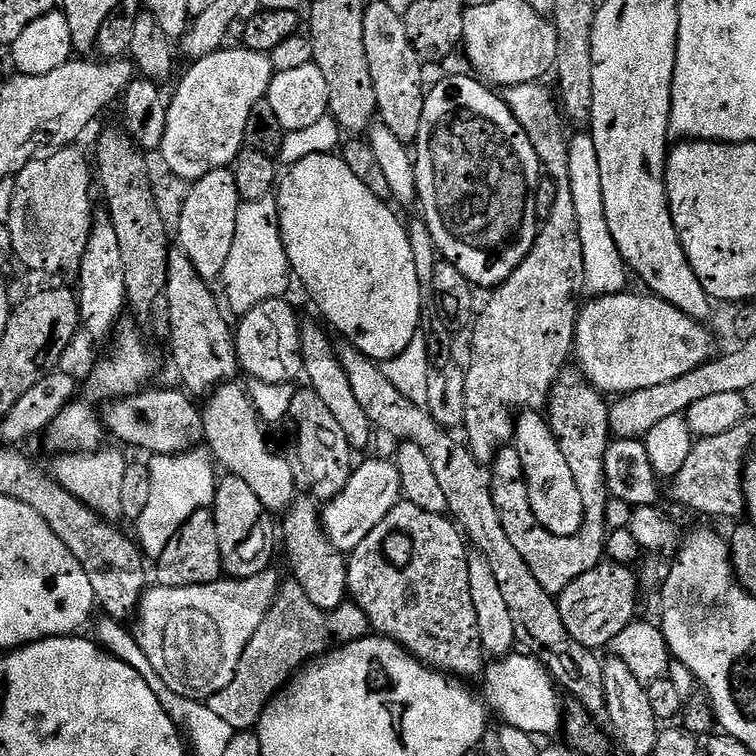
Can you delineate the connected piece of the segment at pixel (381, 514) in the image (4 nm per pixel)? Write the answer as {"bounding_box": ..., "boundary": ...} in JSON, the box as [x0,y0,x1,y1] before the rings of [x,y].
{"bounding_box":[322,459,404,554],"boundary":[[[391,459],[368,460],[365,464],[357,463],[352,470],[352,477],[346,486],[337,496],[327,501],[322,508],[322,519],[324,529],[334,542],[339,552],[351,554],[360,545],[362,538],[386,518],[394,510],[394,506],[400,503],[404,483],[400,481],[400,471],[396,468]]]}

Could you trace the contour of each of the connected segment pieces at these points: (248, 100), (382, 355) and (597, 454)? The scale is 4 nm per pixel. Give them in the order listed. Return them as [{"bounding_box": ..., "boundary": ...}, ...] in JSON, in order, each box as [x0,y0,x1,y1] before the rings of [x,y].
[{"bounding_box":[158,46,274,182],"boundary":[[[225,46],[218,52],[211,52],[191,65],[193,68],[180,80],[176,93],[171,93],[168,102],[166,138],[158,149],[164,155],[164,164],[180,180],[195,182],[201,180],[210,170],[235,165],[241,148],[245,147],[247,122],[251,111],[260,100],[268,95],[268,87],[274,75],[272,58],[269,53],[255,52],[243,46]]]},{"bounding_box":[275,154,422,362],"boundary":[[[310,154],[310,158],[302,158],[302,162],[291,165],[287,169],[288,172],[283,173],[282,179],[278,184],[278,191],[275,193],[276,205],[280,211],[280,229],[282,230],[282,242],[286,246],[286,254],[288,255],[288,265],[292,267],[295,279],[304,283],[306,291],[312,295],[314,303],[320,307],[320,312],[344,335],[343,339],[347,343],[361,351],[369,360],[375,362],[387,362],[393,360],[398,354],[402,354],[402,350],[406,350],[406,346],[410,346],[410,342],[421,331],[422,317],[420,307],[422,306],[422,298],[419,294],[419,278],[415,270],[414,253],[410,246],[410,238],[408,237],[407,227],[387,208],[385,201],[365,186],[358,178],[358,174],[354,174],[354,170],[350,170],[350,166],[346,166],[346,162],[336,154]]]},{"bounding_box":[490,367,612,594],"boundary":[[[565,367],[562,376],[565,381],[568,379],[568,444],[566,440],[566,451],[570,466],[574,470],[574,478],[580,483],[580,493],[584,495],[584,524],[581,526],[578,535],[559,536],[558,534],[550,534],[550,530],[546,530],[538,522],[530,504],[528,480],[524,476],[522,458],[515,446],[501,448],[490,468],[494,506],[497,507],[498,514],[501,516],[502,527],[507,534],[512,536],[514,546],[518,546],[518,554],[522,554],[522,558],[526,558],[534,578],[538,578],[538,582],[542,582],[544,589],[553,594],[564,592],[566,586],[570,586],[570,582],[574,582],[574,578],[586,574],[586,570],[594,570],[602,563],[606,556],[606,545],[610,533],[607,522],[610,493],[608,491],[608,479],[604,473],[604,455],[608,452],[612,430],[612,422],[608,418],[610,404],[609,401],[604,401],[607,400],[605,393],[601,392],[583,372],[575,367]]]}]

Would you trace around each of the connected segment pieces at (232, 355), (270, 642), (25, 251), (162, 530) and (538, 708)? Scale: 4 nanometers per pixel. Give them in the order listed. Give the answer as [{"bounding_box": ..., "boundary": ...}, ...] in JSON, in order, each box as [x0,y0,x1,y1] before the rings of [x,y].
[{"bounding_box":[166,246,238,394],"boundary":[[[176,246],[176,247],[173,247],[171,249],[171,251],[169,251],[169,254],[168,254],[168,285],[166,286],[166,295],[168,296],[168,332],[170,333],[170,337],[172,336],[172,360],[174,363],[176,363],[176,368],[178,371],[180,371],[181,378],[184,379],[185,385],[183,384],[183,387],[185,389],[187,389],[187,391],[189,393],[192,393],[192,394],[197,394],[196,392],[204,392],[203,394],[208,394],[208,393],[211,393],[213,390],[219,388],[220,385],[227,384],[227,383],[235,381],[237,379],[236,372],[238,373],[238,361],[236,359],[236,337],[234,335],[234,328],[231,323],[228,325],[228,320],[226,317],[224,317],[225,309],[222,307],[222,304],[221,304],[222,309],[220,309],[220,304],[218,301],[216,301],[216,296],[214,293],[212,293],[212,288],[213,288],[213,285],[211,283],[209,283],[209,281],[201,278],[200,275],[198,274],[198,270],[194,270],[194,262],[190,262],[190,258],[188,257],[188,254],[183,247]]]},{"bounding_box":[206,583,369,730],"boundary":[[[281,583],[280,590],[276,594],[276,601],[272,603],[272,609],[266,614],[262,626],[258,626],[258,630],[254,630],[254,638],[250,638],[250,642],[242,654],[242,662],[238,662],[234,682],[230,682],[230,686],[226,686],[226,690],[211,696],[206,701],[208,708],[214,710],[214,714],[218,714],[218,718],[222,718],[222,722],[230,722],[230,726],[234,730],[255,729],[262,710],[266,710],[272,697],[285,684],[289,683],[308,661],[323,656],[331,649],[340,648],[343,644],[361,640],[363,636],[369,635],[369,632],[368,615],[354,602],[345,602],[342,607],[335,608],[333,612],[324,612],[314,602],[310,602],[310,598],[306,596],[306,590],[299,583]]]},{"bounding_box":[9,146,94,272],"boundary":[[[71,146],[41,155],[15,175],[16,193],[9,222],[12,248],[21,262],[36,272],[75,269],[86,254],[94,219],[94,168],[78,148]]]},{"bounding_box":[142,450,218,558],"boundary":[[[193,450],[180,452],[176,456],[152,456],[148,469],[150,470],[150,502],[144,511],[142,527],[144,540],[142,551],[145,557],[158,558],[162,550],[178,534],[180,527],[196,512],[211,509],[216,497],[218,483],[217,465],[211,451]]]},{"bounding_box":[482,654,562,738],"boundary":[[[509,654],[487,665],[482,676],[485,702],[504,719],[503,723],[509,728],[517,728],[537,738],[559,733],[562,728],[561,693],[552,679],[552,673],[531,654],[516,655]]]}]

